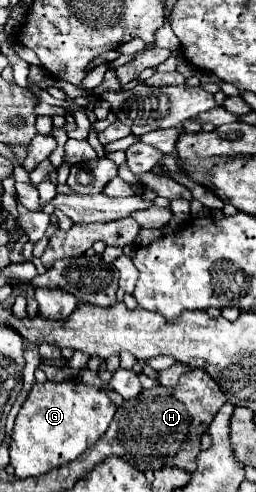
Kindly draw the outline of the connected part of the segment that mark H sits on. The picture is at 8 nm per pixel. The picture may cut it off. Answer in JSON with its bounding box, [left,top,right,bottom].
[101,368,225,472]

